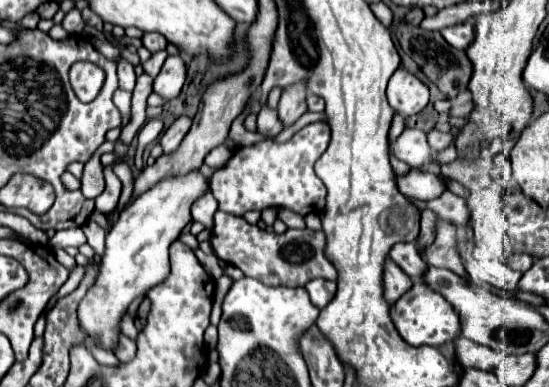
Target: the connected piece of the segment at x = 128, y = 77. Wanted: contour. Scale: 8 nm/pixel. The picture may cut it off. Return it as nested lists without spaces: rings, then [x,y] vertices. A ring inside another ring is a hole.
[[[116,56],[112,58],[118,66],[118,80],[120,80],[120,88],[122,90],[134,90],[134,82],[136,82],[136,74],[134,74],[134,66],[122,58],[122,56]]]

